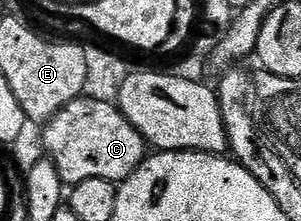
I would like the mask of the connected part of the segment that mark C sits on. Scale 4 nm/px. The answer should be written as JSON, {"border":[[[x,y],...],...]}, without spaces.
{"border":[[[82,96],[71,104],[67,104],[48,122],[44,123],[45,130],[45,150],[48,161],[59,172],[62,183],[66,187],[72,188],[83,180],[111,180],[118,184],[130,178],[134,172],[141,167],[141,163],[147,157],[147,143],[145,137],[133,127],[125,117],[122,116],[120,109],[112,101],[100,102],[97,98]]]}

